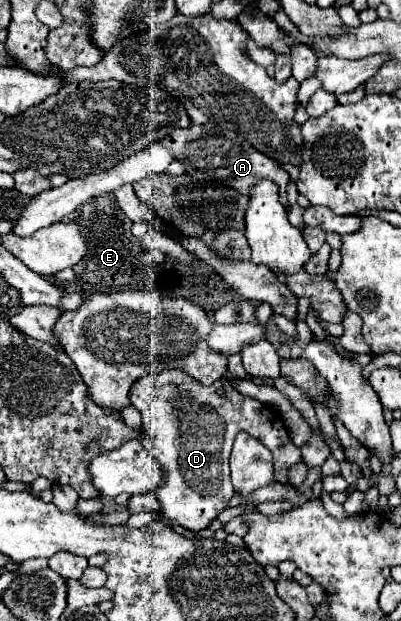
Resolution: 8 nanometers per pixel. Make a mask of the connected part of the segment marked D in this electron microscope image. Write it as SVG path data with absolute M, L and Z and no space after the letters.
M171 369L159 375L147 375L143 379L137 379L137 383L133 383L131 387L131 405L139 409L143 417L143 429L153 437L151 453L155 455L155 459L161 463L161 469L165 471L165 483L157 489L161 513L173 523L181 525L183 529L191 533L199 533L207 529L217 519L217 515L229 505L229 499L235 495L235 489L231 485L231 475L229 475L229 455L233 449L233 439L241 431L259 439L273 453L275 481L291 487L289 467L301 461L301 449L293 445L289 431L283 423L283 417L279 415L279 411L265 407L257 399L249 399L241 395L227 381L219 379L217 383L201 385L189 379L189 375L185 375L183 371Z

